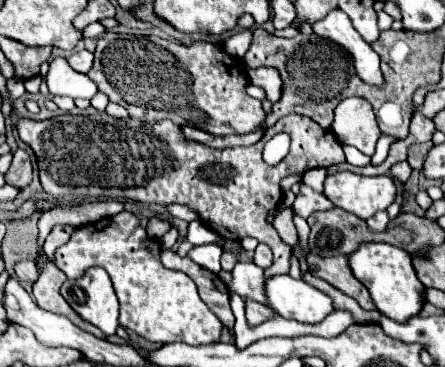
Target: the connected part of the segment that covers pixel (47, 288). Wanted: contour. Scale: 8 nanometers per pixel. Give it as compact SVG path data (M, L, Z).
M49 264L49 268L45 268L45 272L41 272L39 280L33 284L35 302L43 310L49 310L49 312L55 312L55 314L61 314L61 316L69 318L81 330L85 330L98 338L107 338L101 330L89 322L81 320L77 316L77 312L73 312L73 308L69 308L69 304L65 302L65 298L59 292L65 280L67 280L67 276L55 264Z

